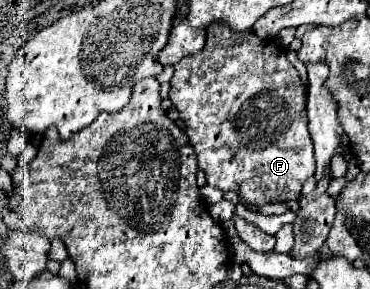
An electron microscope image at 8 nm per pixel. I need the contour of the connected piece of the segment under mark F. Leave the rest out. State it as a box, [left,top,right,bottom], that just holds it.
[169,22,315,206]

